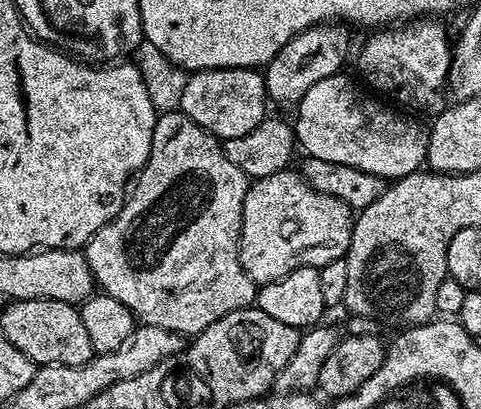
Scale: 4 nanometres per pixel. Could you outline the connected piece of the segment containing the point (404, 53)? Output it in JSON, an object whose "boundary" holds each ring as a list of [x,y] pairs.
{"boundary":[[[417,18],[369,35],[372,37],[365,42],[356,64],[368,79],[367,87],[373,93],[389,96],[384,98],[404,110],[417,108],[420,112],[428,112],[441,107],[440,88],[442,92],[448,82],[454,44],[450,38],[448,41],[448,32],[438,21],[436,18]]]}

